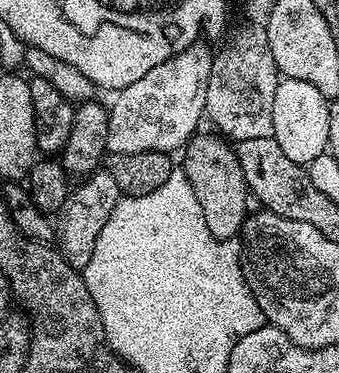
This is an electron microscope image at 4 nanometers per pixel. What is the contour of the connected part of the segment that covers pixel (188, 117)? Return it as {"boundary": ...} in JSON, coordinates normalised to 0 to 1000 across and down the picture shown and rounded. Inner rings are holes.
{"boundary":[[[578,123],[499,153],[469,180],[434,190],[422,212],[398,212],[354,241],[322,292],[316,402],[322,410],[431,410],[469,405],[507,413],[558,386],[584,354],[581,332],[605,300],[605,236],[628,153],[611,134]]]}

